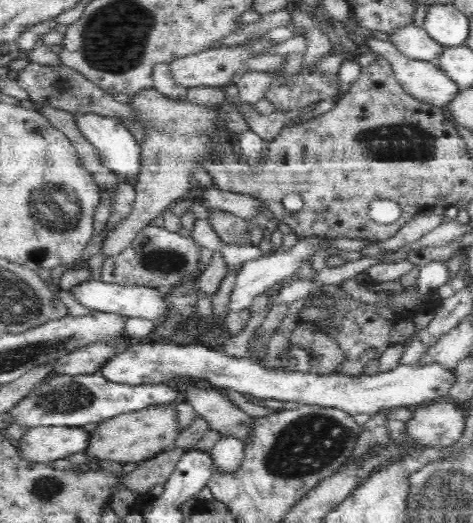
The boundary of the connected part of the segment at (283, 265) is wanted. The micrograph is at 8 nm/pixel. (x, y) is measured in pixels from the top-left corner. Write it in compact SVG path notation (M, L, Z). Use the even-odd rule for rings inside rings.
M312 236L299 238L298 243L288 252L280 251L271 255L256 256L255 259L246 262L238 271L236 285L231 293L228 311L240 312L252 306L254 298L268 293L269 290L278 287L284 278L292 277L295 271L301 268L303 263L310 261L313 255L331 238L326 236Z

